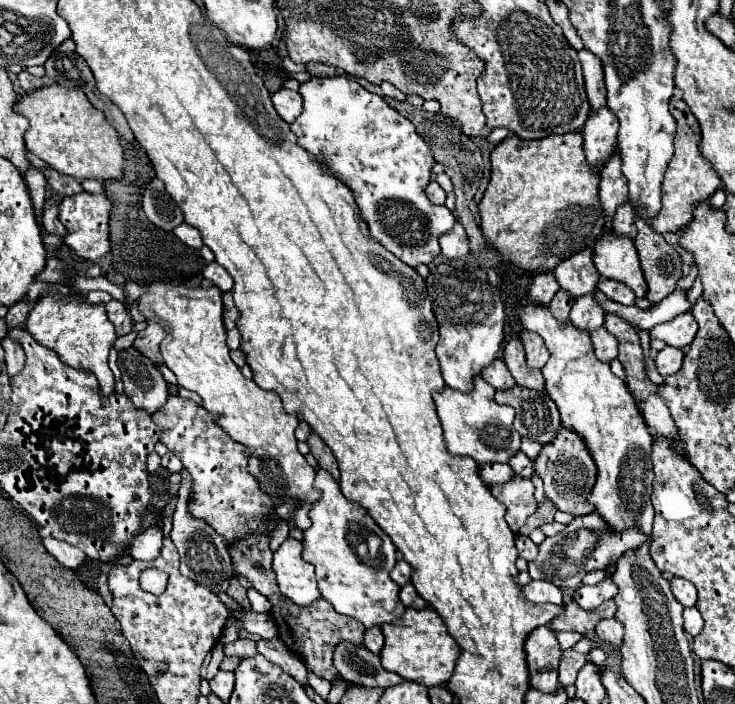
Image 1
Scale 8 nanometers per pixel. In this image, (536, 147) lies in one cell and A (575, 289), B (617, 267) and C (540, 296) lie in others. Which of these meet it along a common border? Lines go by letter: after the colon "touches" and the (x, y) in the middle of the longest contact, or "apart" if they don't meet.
A: touches (571, 254)
B: touches (596, 239)
C: touches (542, 271)

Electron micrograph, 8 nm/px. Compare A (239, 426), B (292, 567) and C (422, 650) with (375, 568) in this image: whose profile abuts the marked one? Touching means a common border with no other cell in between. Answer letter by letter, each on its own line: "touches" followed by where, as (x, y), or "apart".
A: touches (315, 502)
B: touches (313, 568)
C: touches (395, 618)

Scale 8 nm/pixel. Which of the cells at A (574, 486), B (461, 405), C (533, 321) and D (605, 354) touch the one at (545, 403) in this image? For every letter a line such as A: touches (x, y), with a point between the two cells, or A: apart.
A: touches (553, 438)
B: touches (512, 408)
C: touches (554, 404)
D: apart

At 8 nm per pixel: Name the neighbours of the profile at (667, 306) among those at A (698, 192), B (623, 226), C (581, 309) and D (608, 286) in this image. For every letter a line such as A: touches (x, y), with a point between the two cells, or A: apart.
A: apart
B: apart
C: touches (599, 302)
D: touches (613, 300)

